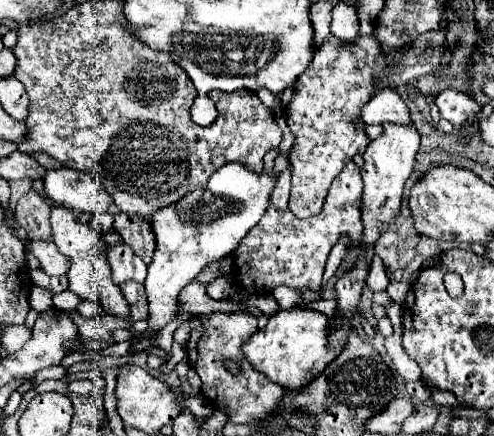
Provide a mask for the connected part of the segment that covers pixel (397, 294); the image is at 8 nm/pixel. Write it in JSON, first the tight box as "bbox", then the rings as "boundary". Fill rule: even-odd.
{"bbox":[386,281,411,304],"boundary":[[[393,281],[390,282],[386,291],[392,300],[398,304],[402,304],[406,299],[408,290],[410,290],[411,285],[404,281]]]}

